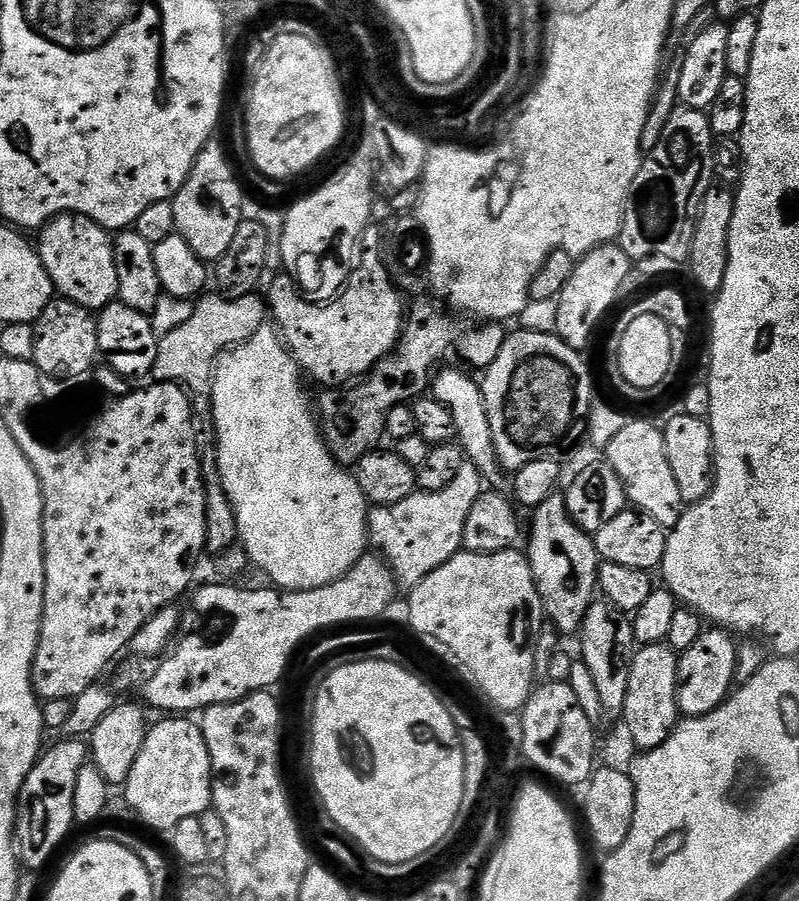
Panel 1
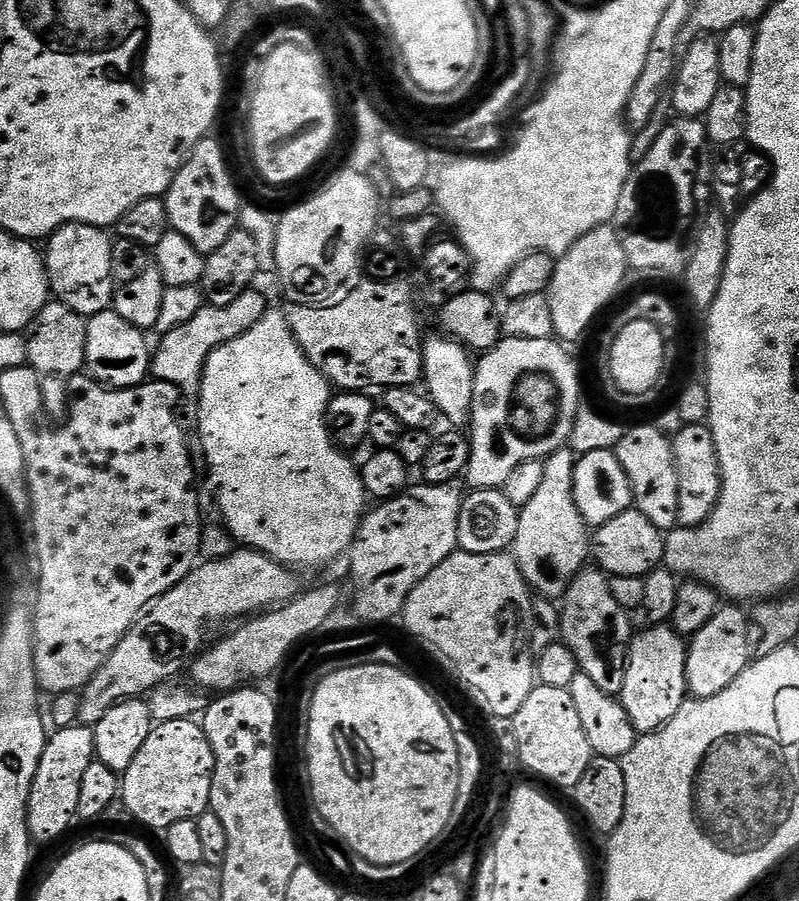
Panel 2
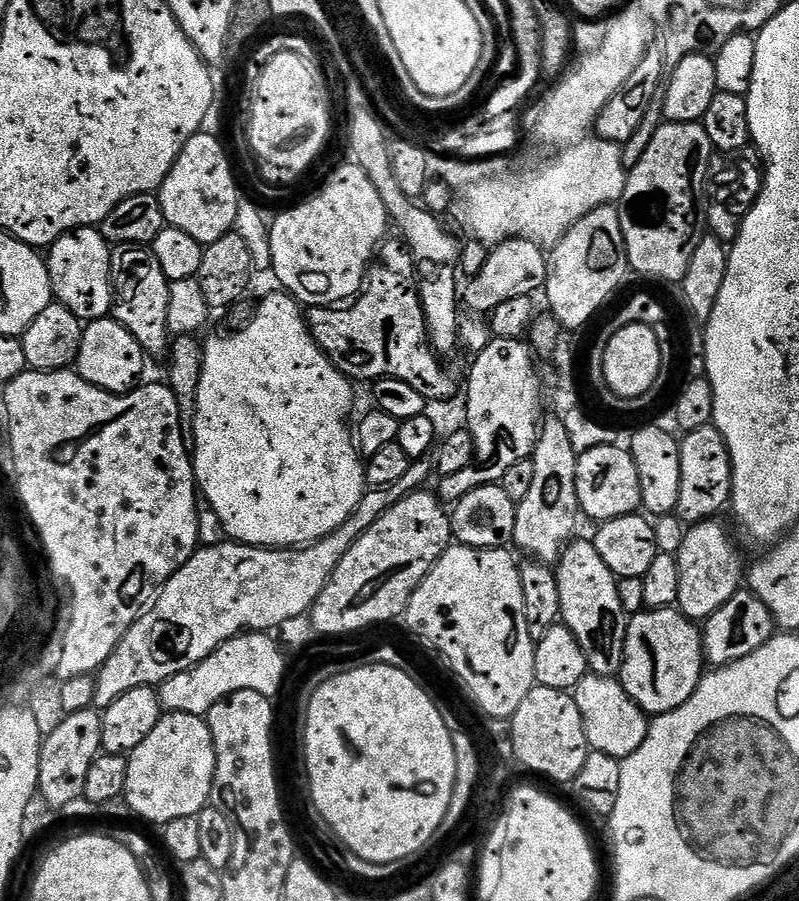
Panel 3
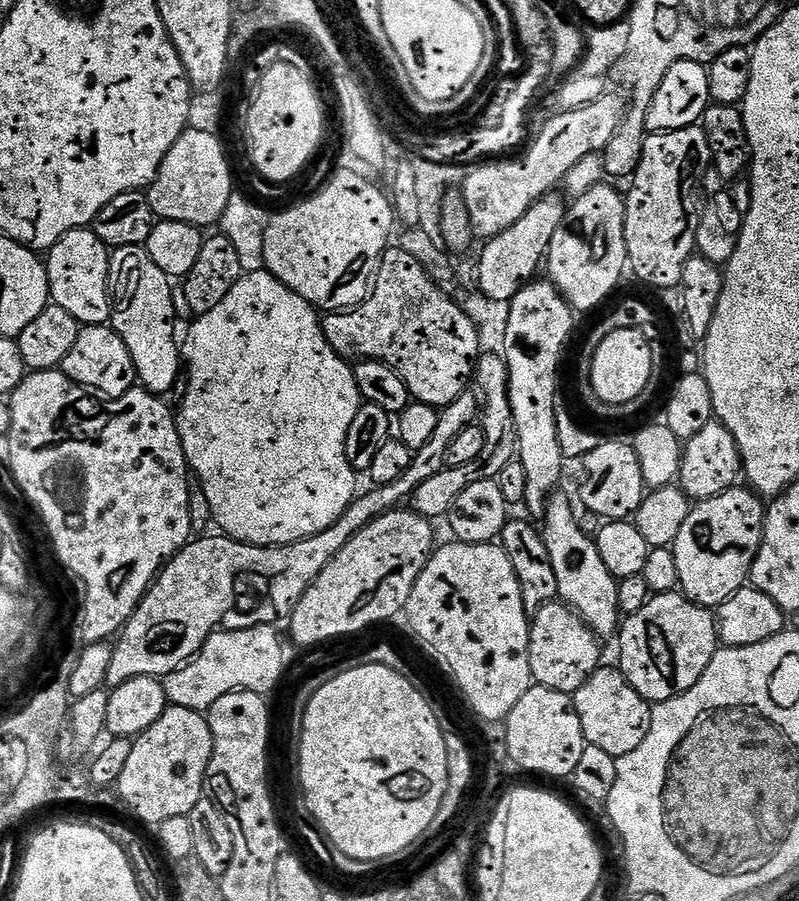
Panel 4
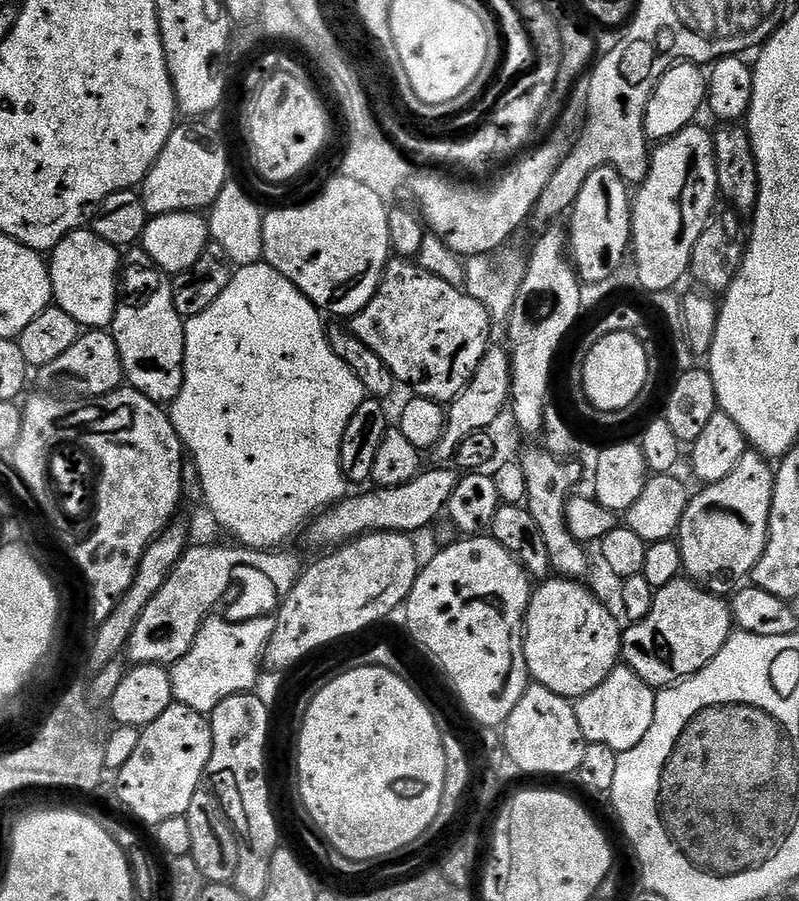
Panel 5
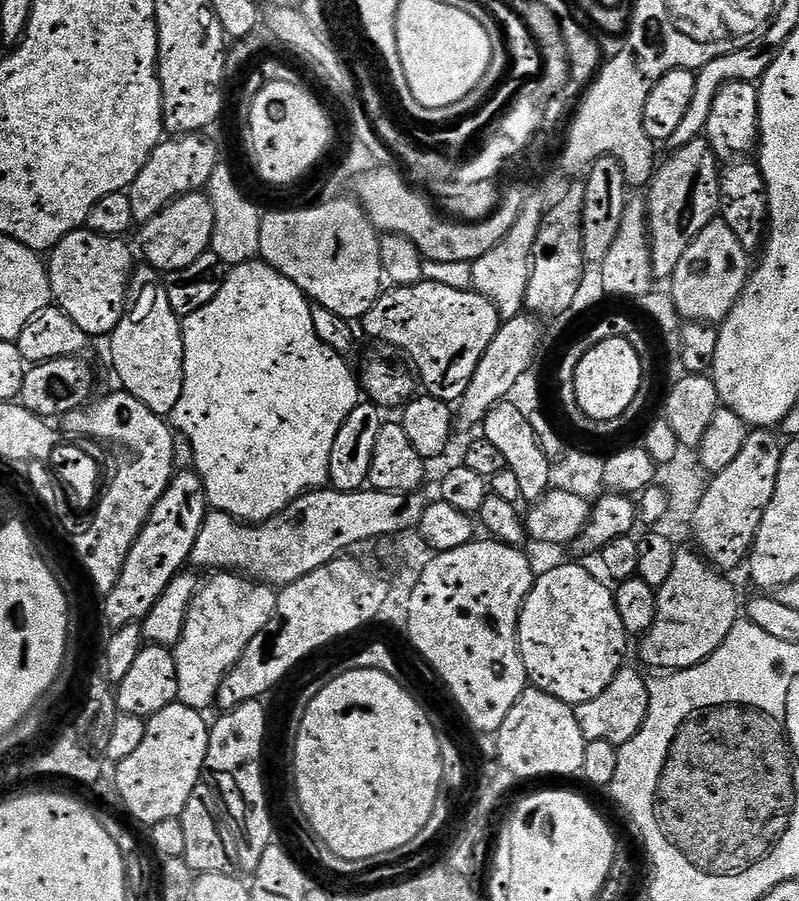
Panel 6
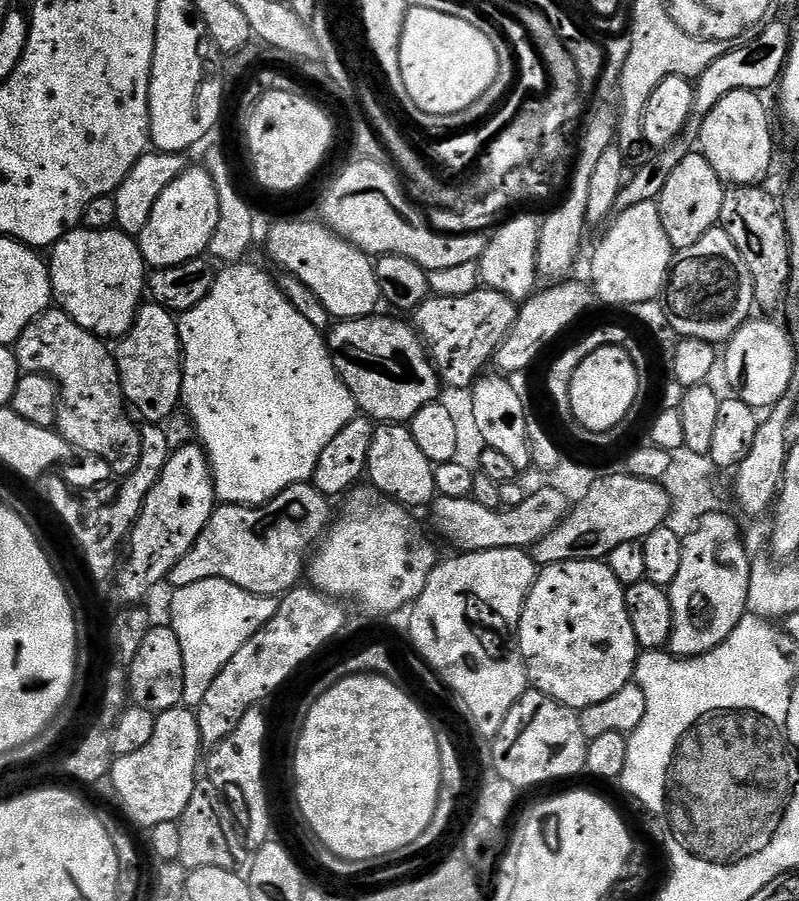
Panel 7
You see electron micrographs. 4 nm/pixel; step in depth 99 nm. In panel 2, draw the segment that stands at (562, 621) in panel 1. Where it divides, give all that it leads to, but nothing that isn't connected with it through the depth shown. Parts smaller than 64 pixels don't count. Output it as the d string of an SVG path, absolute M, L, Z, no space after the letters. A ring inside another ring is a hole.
M565 446L544 460L546 478L542 478L534 498L519 509L518 534L511 547L529 589L549 600L559 601L563 598L576 575L590 560L590 525L584 521L574 502L577 459L577 453Z

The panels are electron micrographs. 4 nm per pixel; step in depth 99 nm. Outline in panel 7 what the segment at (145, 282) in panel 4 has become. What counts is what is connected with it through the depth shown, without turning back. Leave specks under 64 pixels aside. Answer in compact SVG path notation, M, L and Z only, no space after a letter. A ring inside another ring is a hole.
M141 303L131 332L119 337L114 348L125 401L141 421L148 420L144 422L152 426L163 425L171 418L173 412L181 407L180 391L184 369L180 354L180 335L176 329L177 323L177 317L161 304Z

